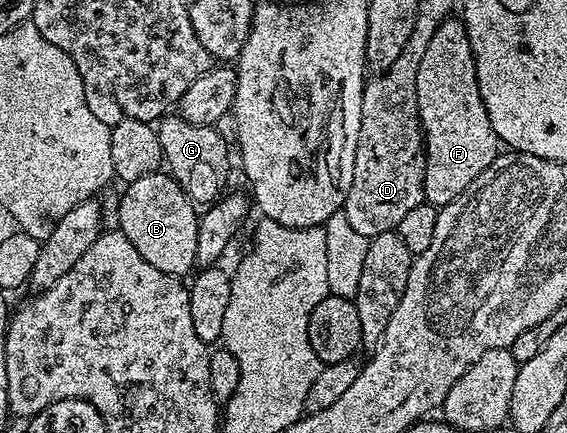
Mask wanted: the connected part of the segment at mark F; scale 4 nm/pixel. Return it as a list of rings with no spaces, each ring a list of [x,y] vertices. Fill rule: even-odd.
[[[459,17],[445,18],[431,37],[426,52],[422,52],[422,60],[418,64],[416,111],[420,117],[420,129],[424,131],[424,201],[439,208],[466,192],[472,181],[481,172],[486,172],[490,164],[494,164],[497,154],[502,150],[502,143],[494,132],[494,124],[490,124],[486,104],[482,104],[482,96],[478,92],[478,76],[470,40]]]

